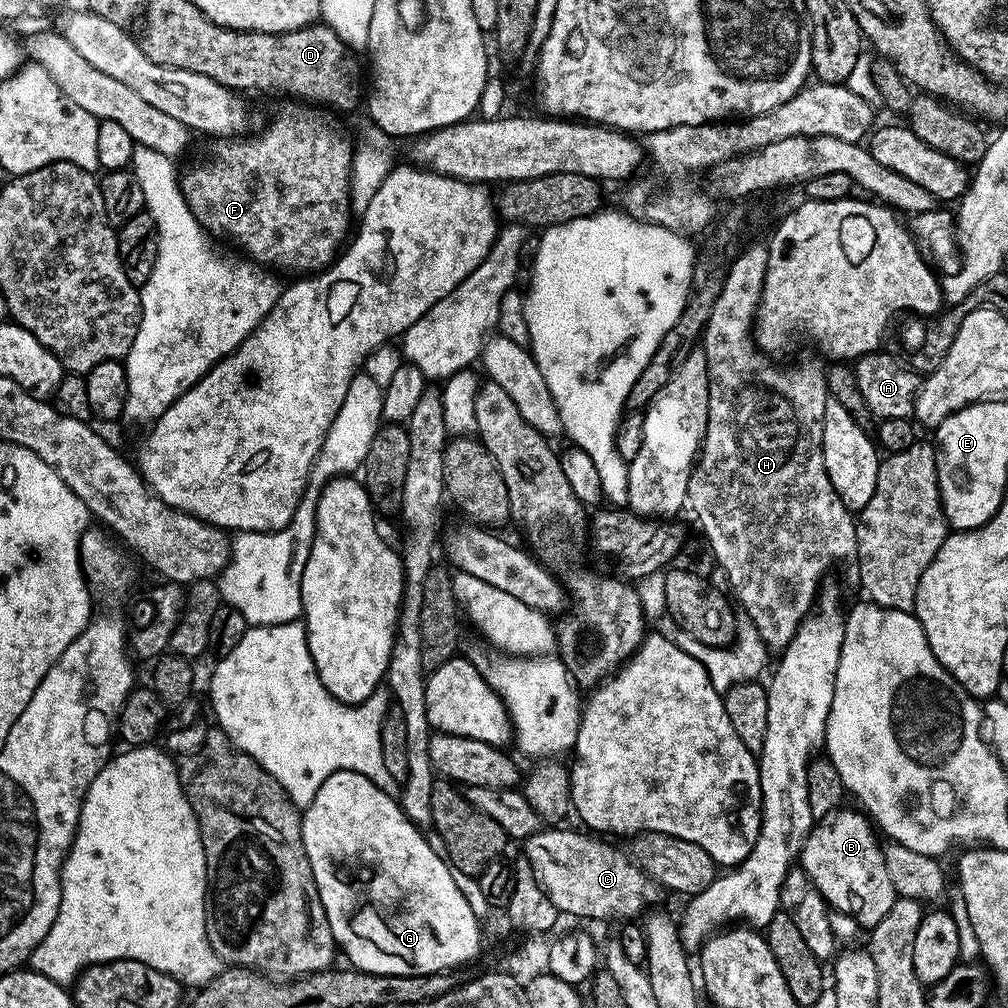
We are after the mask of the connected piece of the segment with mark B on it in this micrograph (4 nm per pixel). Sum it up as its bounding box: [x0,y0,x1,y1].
[798,811,897,926]

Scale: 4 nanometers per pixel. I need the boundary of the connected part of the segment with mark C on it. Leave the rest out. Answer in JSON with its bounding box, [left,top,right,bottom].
[523,826,658,920]

